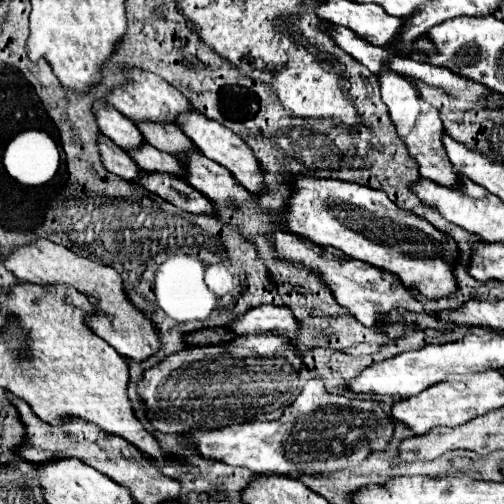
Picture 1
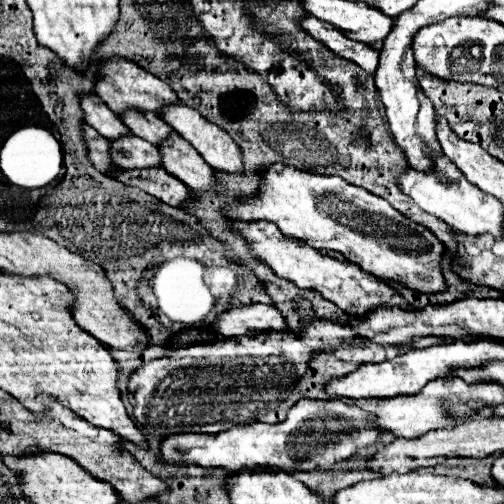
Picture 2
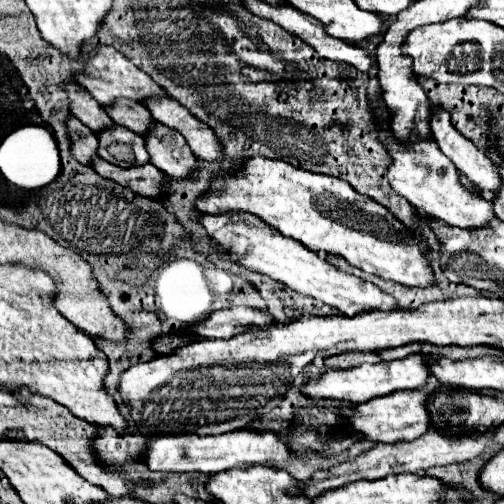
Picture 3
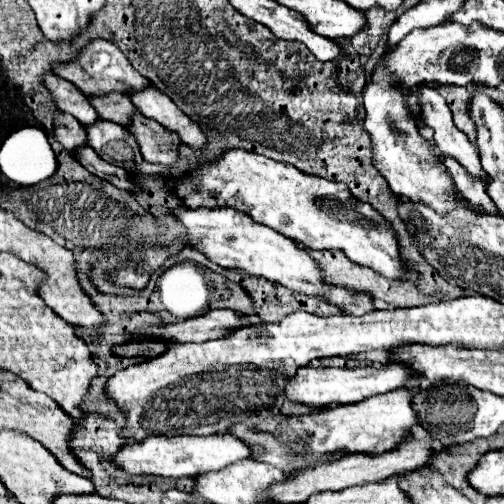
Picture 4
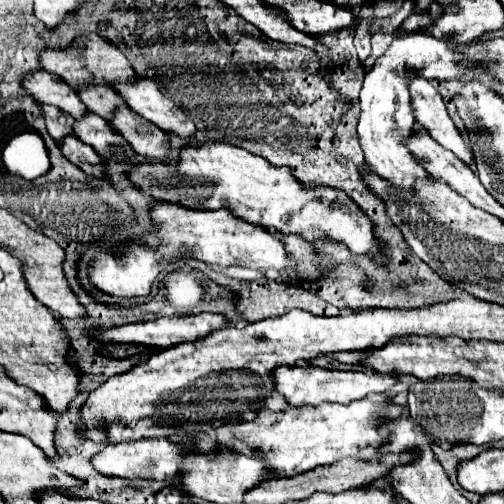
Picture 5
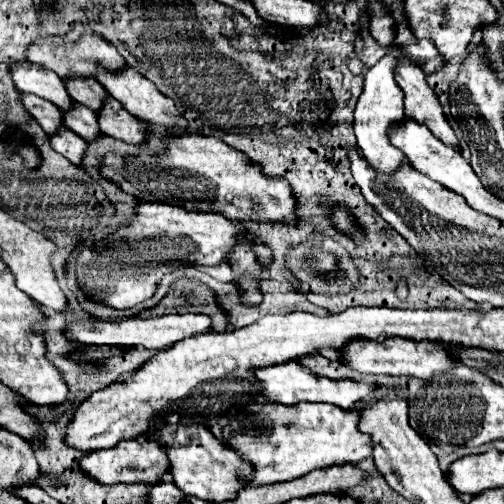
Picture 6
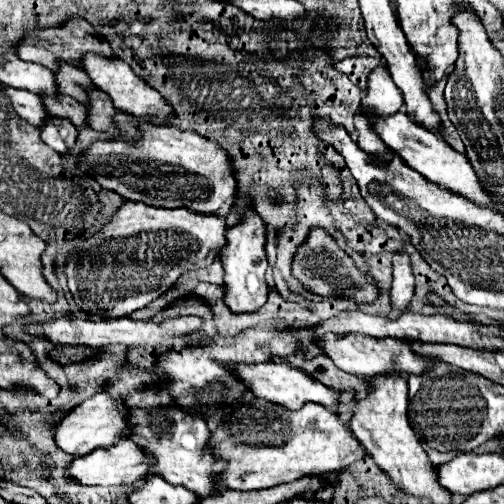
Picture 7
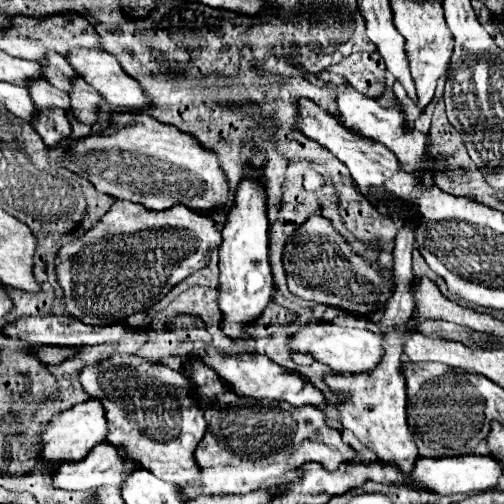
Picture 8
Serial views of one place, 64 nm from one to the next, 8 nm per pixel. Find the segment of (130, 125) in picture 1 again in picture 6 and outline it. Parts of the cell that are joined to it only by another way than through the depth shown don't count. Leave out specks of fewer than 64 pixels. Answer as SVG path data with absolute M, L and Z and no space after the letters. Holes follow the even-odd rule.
M32 62L14 64L12 78L20 92L50 100L64 112L74 108L74 100L68 96L66 82L60 80L56 72L48 72L46 68L40 68L40 64L32 64Z

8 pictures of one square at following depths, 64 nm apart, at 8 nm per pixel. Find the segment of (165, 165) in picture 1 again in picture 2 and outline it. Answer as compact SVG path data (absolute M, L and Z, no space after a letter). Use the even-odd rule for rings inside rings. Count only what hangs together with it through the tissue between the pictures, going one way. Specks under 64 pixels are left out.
M124 136L124 140L112 140L112 152L116 164L122 168L162 168L162 156L154 144L140 138Z

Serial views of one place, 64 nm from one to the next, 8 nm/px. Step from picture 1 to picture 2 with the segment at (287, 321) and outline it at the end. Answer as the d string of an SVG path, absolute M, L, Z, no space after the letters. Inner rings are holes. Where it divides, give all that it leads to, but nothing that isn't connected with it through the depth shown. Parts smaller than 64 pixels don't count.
M252 304L244 308L234 308L224 312L214 324L212 330L232 338L232 336L248 336L252 332L284 332L290 330L282 312L278 312L276 306L270 304Z

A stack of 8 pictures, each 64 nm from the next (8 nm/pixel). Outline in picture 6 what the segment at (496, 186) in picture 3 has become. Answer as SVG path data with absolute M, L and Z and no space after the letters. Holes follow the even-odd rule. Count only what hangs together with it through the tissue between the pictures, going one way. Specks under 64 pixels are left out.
M404 64L404 68L396 72L396 80L400 80L400 88L404 88L406 94L406 116L418 124L424 124L444 144L460 150L456 132L450 126L436 92L428 86L424 72L420 72L416 64Z

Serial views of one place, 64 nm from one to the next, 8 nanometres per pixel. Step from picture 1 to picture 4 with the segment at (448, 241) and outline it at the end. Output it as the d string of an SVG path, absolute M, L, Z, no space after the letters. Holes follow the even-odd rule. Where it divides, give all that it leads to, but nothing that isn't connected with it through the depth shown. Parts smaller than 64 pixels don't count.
M238 148L226 152L218 162L200 164L192 178L186 178L176 186L176 194L186 200L188 208L236 208L308 250L340 250L350 262L386 278L406 280L410 284L420 280L420 272L414 266L408 268L404 264L390 220L386 220L372 204L354 198L346 184L300 172L298 168L292 168L292 164Z

